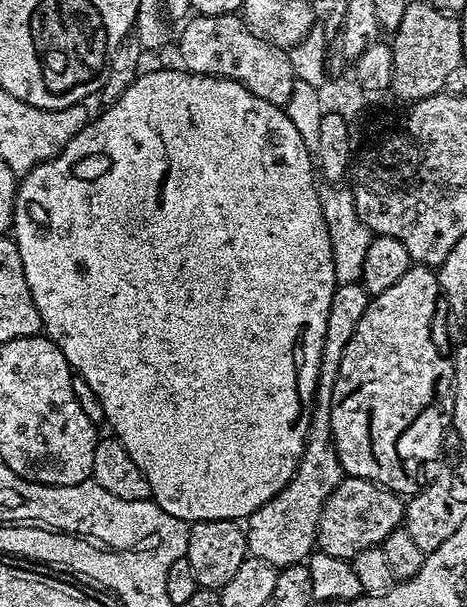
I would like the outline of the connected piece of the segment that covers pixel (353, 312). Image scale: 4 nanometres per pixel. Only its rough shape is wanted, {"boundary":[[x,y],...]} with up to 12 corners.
{"boundary":[[336,285],[299,467],[245,519],[248,555],[282,568],[316,549],[345,477],[331,435],[341,356],[371,300]]}

